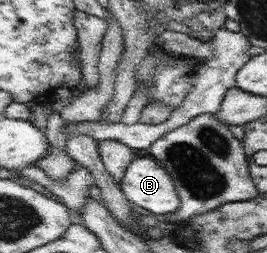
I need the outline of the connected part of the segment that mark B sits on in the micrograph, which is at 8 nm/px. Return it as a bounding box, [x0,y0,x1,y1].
[121,157,180,215]

